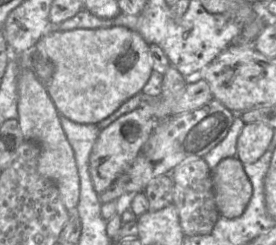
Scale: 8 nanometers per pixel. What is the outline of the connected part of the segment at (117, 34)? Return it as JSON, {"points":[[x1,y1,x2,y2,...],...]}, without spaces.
{"points":[[48,24,45,34,35,44,35,53,53,64,53,74,47,92,59,114,80,124,97,124,115,112,126,100,140,93,153,68,149,44,136,31,124,26,97,29,59,31]]}

